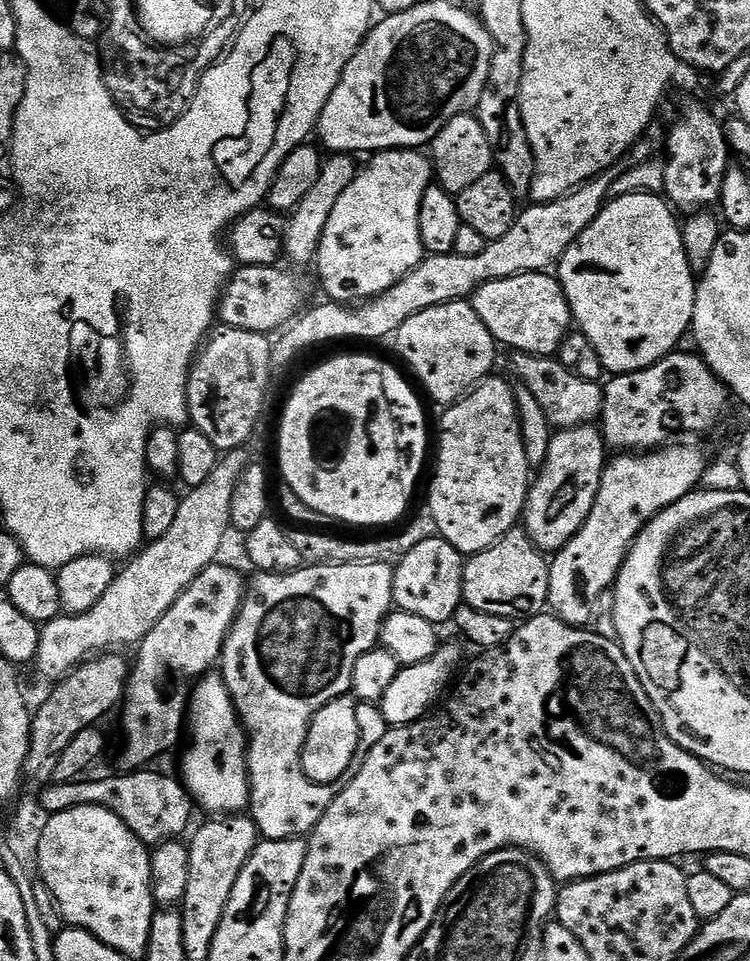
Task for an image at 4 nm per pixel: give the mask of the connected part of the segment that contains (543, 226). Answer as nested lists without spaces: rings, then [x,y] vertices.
[[[660,123],[649,124],[631,152],[627,152],[605,172],[599,172],[594,179],[577,186],[573,192],[550,202],[529,203],[529,208],[517,215],[510,230],[506,230],[502,238],[487,241],[479,254],[458,254],[455,251],[437,256],[428,254],[418,262],[418,266],[414,266],[414,270],[410,270],[410,274],[406,274],[406,278],[372,300],[365,300],[355,306],[323,302],[314,305],[312,309],[309,307],[279,333],[280,341],[277,339],[274,344],[275,363],[288,364],[299,352],[316,348],[319,344],[332,344],[335,340],[384,340],[387,336],[388,339],[395,337],[406,318],[422,310],[430,310],[430,306],[468,300],[477,288],[498,278],[542,272],[551,269],[551,264],[552,267],[559,265],[560,259],[566,250],[570,250],[578,234],[582,234],[582,230],[586,230],[586,226],[590,226],[590,222],[594,222],[594,218],[598,218],[604,209],[610,196],[611,184],[632,167],[646,163],[665,151],[670,128],[667,123]]]

